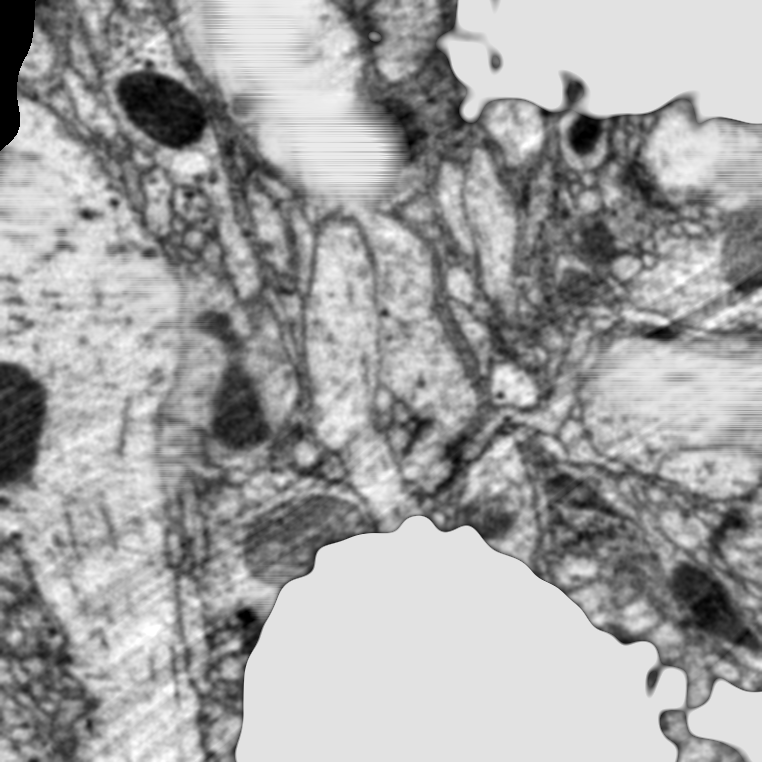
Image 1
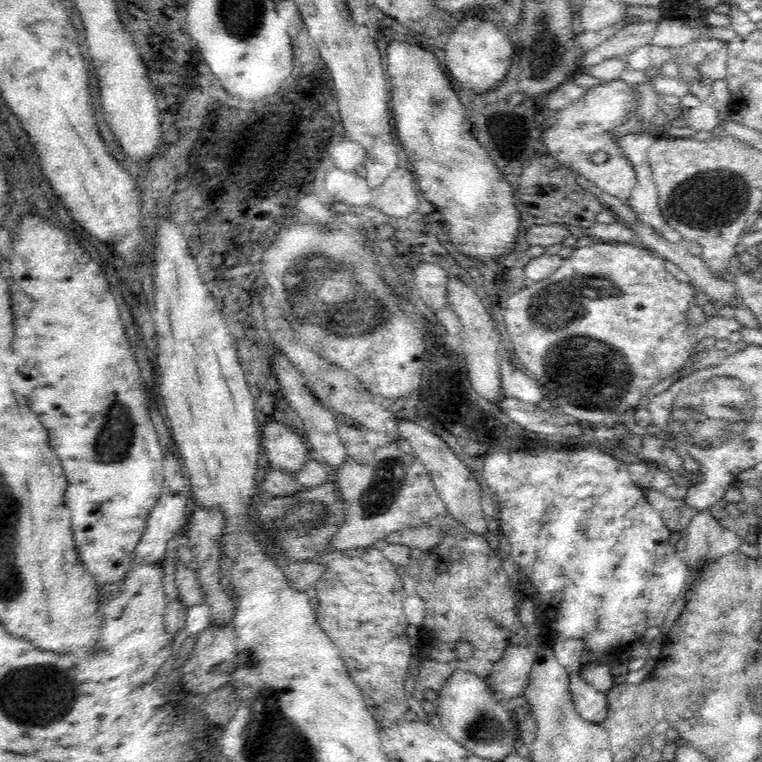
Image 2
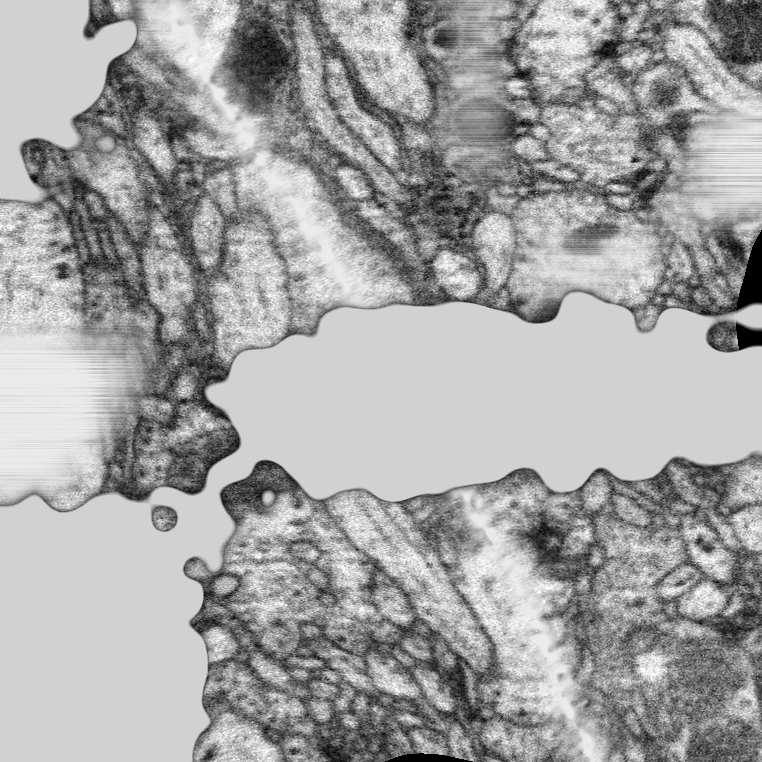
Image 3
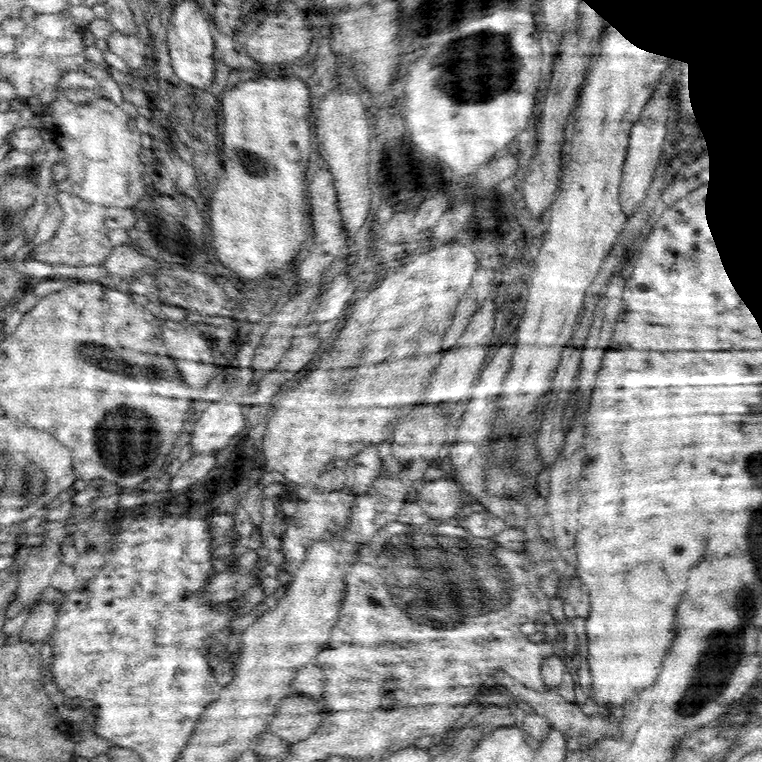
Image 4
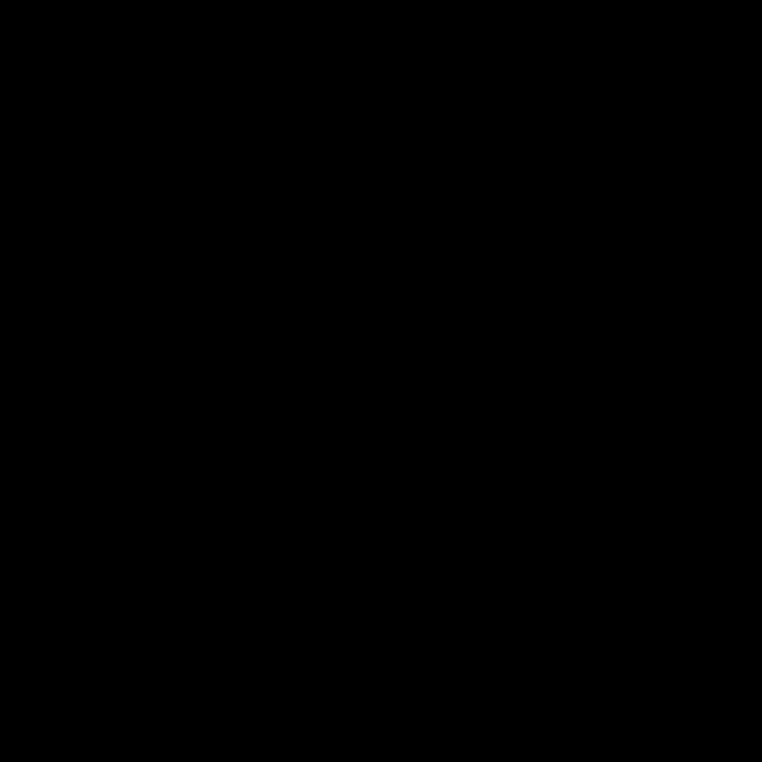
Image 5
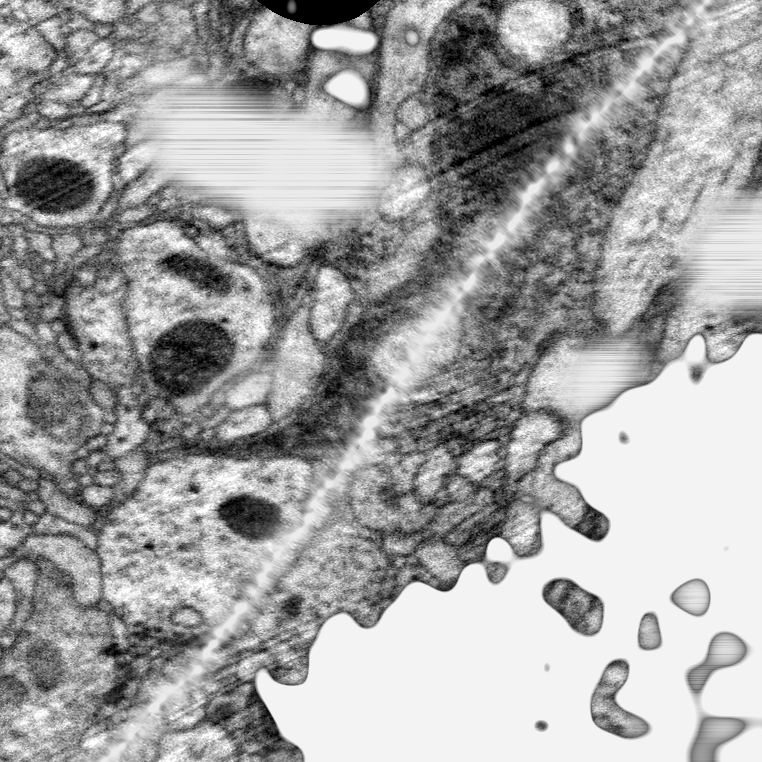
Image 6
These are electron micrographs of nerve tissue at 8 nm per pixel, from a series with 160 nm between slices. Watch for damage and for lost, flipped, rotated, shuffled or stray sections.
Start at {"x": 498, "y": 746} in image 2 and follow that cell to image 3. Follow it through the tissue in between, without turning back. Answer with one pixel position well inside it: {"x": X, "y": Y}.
{"x": 391, "y": 601}

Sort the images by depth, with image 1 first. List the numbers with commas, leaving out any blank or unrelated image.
1, 3, 4, 2, 6

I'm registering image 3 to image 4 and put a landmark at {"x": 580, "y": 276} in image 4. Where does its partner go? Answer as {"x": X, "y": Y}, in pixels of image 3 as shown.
{"x": 98, "y": 186}

